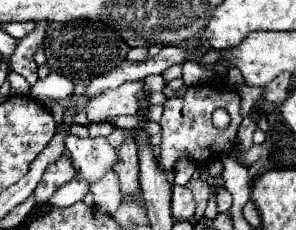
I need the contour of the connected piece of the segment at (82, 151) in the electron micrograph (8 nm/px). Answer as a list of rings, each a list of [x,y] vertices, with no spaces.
[[[68,135],[64,143],[70,151],[68,159],[76,171],[76,177],[88,185],[100,181],[100,177],[112,171],[118,161],[118,151],[108,143],[106,137],[80,139],[76,135]]]

